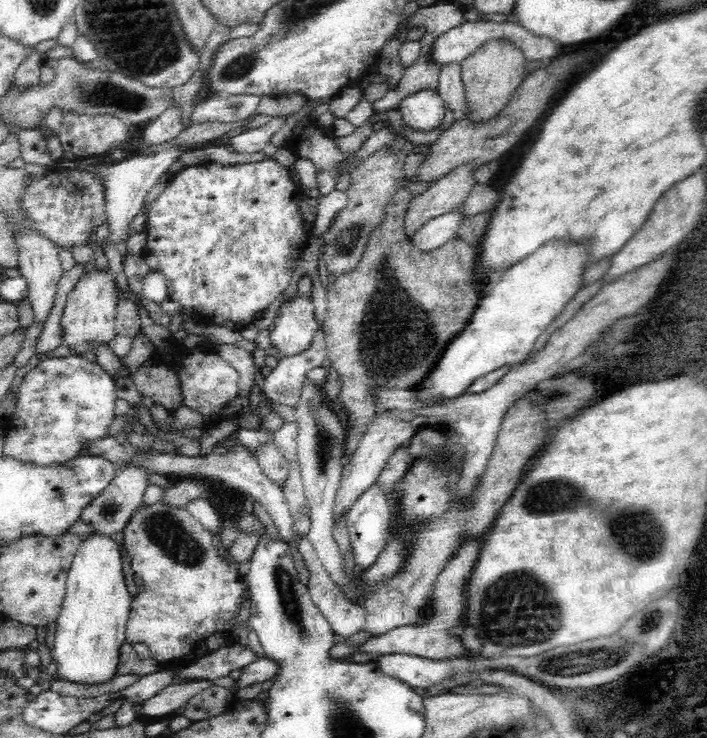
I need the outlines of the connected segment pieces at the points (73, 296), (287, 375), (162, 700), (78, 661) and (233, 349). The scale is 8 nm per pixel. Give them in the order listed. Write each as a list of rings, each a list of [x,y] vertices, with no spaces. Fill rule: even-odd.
[[[110,267],[106,270],[92,269],[80,277],[74,288],[68,293],[61,316],[62,343],[74,348],[75,354],[86,352],[94,345],[110,342],[115,331],[115,314],[119,298],[116,294],[114,272]]]
[[[323,326],[316,328],[310,346],[292,356],[274,360],[273,369],[264,380],[263,392],[273,402],[294,406],[299,401],[303,380],[312,368],[318,368],[328,358]]]
[[[208,679],[174,683],[160,690],[156,696],[142,701],[140,711],[143,717],[166,719],[177,714],[178,708],[184,706],[198,692],[212,685]]]
[[[95,532],[85,537],[71,562],[62,608],[52,629],[57,672],[64,680],[82,685],[100,685],[116,676],[118,651],[125,642],[130,592],[126,586],[120,546],[114,536]]]
[[[220,344],[216,347],[216,352],[237,370],[240,378],[239,396],[248,397],[250,388],[254,384],[254,374],[256,374],[251,347]]]

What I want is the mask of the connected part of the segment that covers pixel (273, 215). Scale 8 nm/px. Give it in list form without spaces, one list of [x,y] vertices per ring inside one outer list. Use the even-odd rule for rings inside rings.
[[[264,159],[261,162],[248,164],[226,165],[218,163],[204,163],[202,165],[185,164],[177,166],[171,176],[171,180],[162,193],[152,202],[149,207],[149,219],[147,222],[148,243],[141,252],[143,260],[150,265],[151,271],[161,272],[168,281],[169,297],[178,302],[184,309],[196,311],[208,324],[226,326],[232,330],[240,331],[245,326],[253,324],[257,314],[260,314],[267,306],[270,306],[282,291],[286,289],[298,258],[302,251],[308,246],[311,227],[306,224],[302,217],[296,199],[299,195],[299,187],[289,175],[289,170],[278,163],[275,159]]]

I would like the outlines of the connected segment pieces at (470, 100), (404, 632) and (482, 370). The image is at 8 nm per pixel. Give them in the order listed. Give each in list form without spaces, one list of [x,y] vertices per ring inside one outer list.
[[[488,39],[467,59],[462,60],[462,84],[467,102],[464,103],[464,116],[470,124],[478,124],[495,117],[508,104],[512,93],[528,75],[528,60],[520,47],[512,44],[510,39]]]
[[[468,540],[464,545],[460,545],[450,558],[440,576],[437,585],[434,587],[434,598],[431,602],[430,618],[424,619],[417,625],[401,626],[376,638],[360,644],[357,652],[367,652],[378,655],[409,654],[410,656],[421,656],[428,660],[451,660],[464,663],[469,657],[476,656],[464,647],[459,638],[459,631],[463,628],[462,607],[467,606],[466,586],[467,579],[470,578],[474,564],[478,562],[478,546],[480,541]]]
[[[548,241],[530,257],[505,270],[479,299],[469,322],[450,340],[426,378],[415,388],[419,404],[436,405],[453,400],[481,376],[502,366],[520,365],[532,352],[538,336],[563,311],[582,286],[588,252],[582,244]]]

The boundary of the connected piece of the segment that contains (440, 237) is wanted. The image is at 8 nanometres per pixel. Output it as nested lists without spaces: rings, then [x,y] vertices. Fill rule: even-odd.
[[[460,208],[430,219],[410,238],[411,244],[416,249],[430,252],[456,237],[464,220],[465,216]]]

